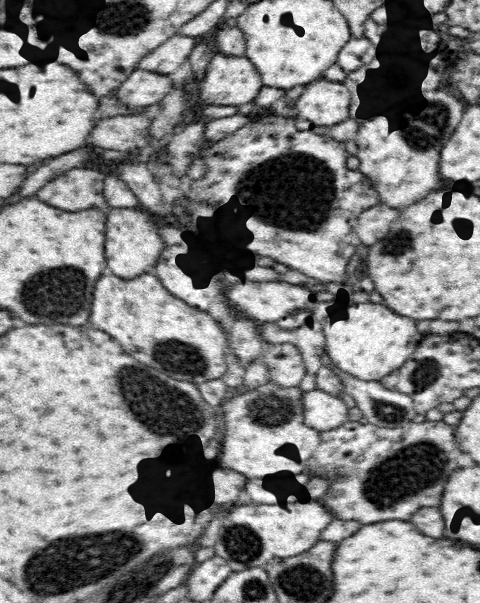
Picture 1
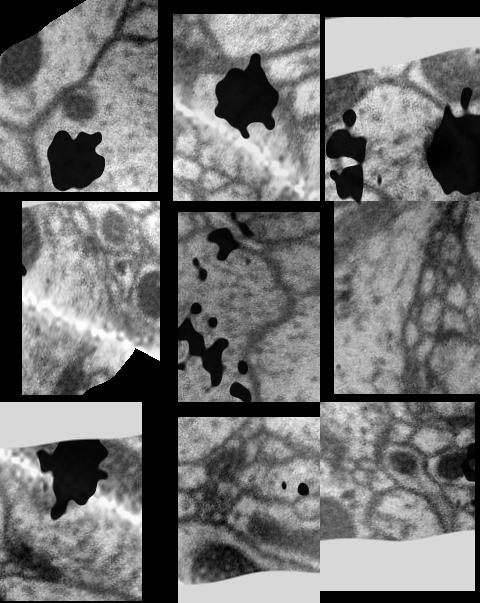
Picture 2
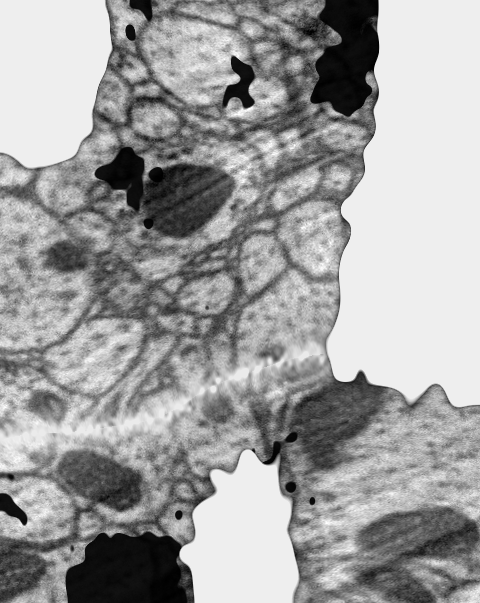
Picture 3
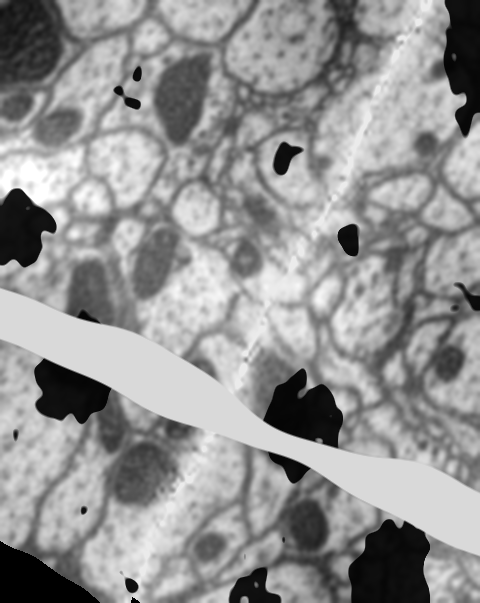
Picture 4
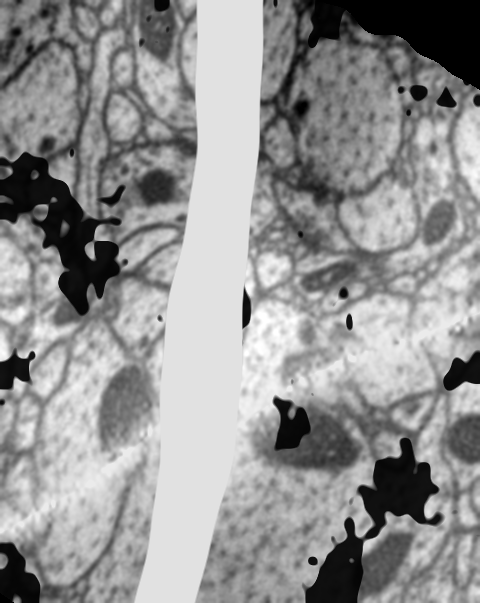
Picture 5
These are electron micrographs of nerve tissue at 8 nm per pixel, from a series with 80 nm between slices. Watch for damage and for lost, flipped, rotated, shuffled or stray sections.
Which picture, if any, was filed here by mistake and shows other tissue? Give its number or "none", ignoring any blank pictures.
2

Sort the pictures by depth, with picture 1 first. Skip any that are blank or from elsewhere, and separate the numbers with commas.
1, 3, 5, 4

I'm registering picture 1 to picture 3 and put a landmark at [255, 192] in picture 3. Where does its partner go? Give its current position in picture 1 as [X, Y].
[202, 199]

